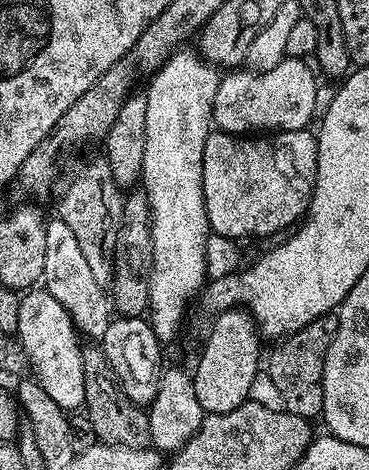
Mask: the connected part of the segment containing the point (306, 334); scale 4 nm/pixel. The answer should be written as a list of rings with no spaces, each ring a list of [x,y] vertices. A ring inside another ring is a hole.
[[[335,313],[318,317],[292,335],[287,335],[270,356],[266,373],[272,376],[276,388],[283,395],[285,410],[307,420],[317,419],[323,410],[323,368],[328,348],[335,338],[339,320]]]

